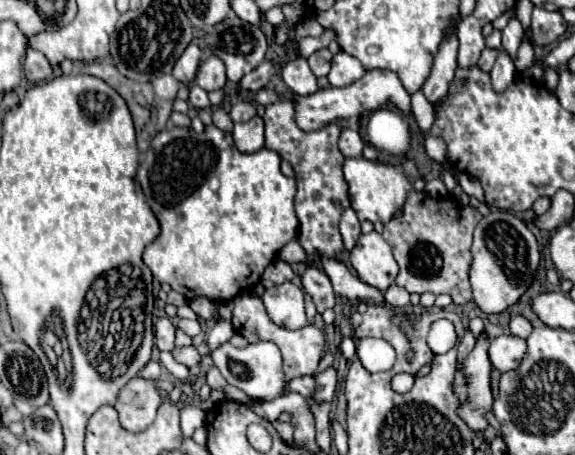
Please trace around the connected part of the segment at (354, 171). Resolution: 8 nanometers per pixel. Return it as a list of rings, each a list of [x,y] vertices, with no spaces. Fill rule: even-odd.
[[[364,157],[358,159],[346,159],[344,161],[344,179],[348,183],[348,197],[350,197],[350,207],[356,211],[360,221],[380,221],[386,223],[404,203],[408,191],[416,189],[422,191],[425,187],[423,178],[416,179],[416,183],[408,183],[402,171],[396,171],[392,165],[384,163],[374,163]]]

